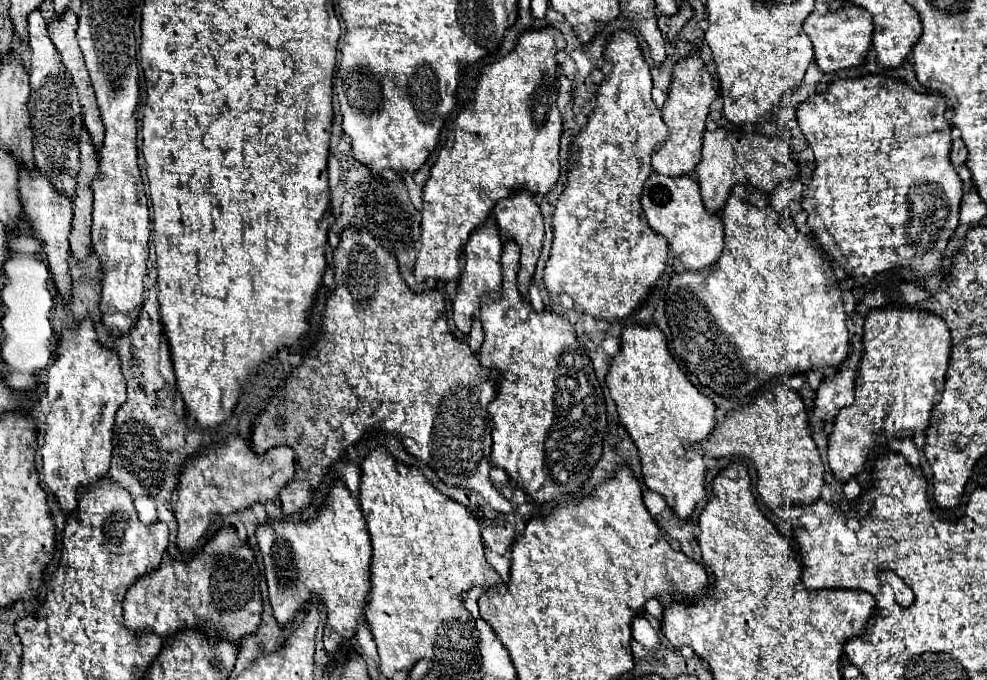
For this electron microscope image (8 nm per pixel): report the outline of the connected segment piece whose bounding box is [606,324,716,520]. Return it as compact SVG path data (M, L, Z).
M632 324L622 330L620 352L610 362L606 386L618 406L622 426L638 448L646 486L662 494L678 518L686 520L696 502L704 498L706 466L702 456L694 452L692 442L706 440L712 432L716 424L714 402L686 378L668 352L662 330L654 324Z

